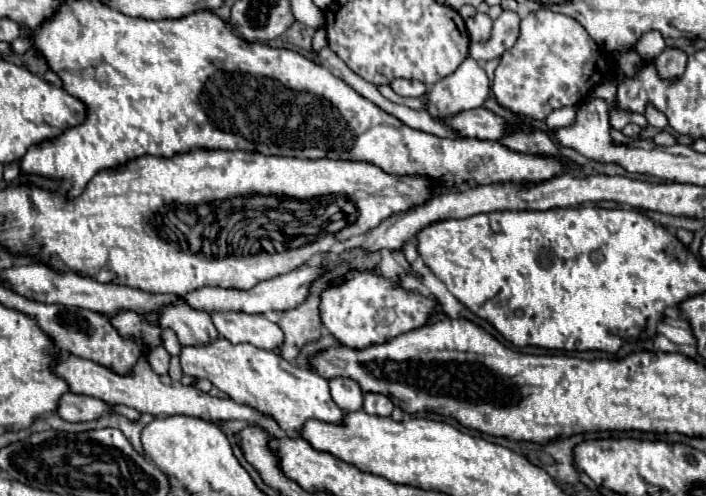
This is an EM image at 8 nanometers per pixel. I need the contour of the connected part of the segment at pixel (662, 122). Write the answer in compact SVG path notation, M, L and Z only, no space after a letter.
M651 104L647 106L644 115L647 118L649 124L659 131L665 129L665 127L668 125L668 120L665 115L658 109L655 109L655 107Z

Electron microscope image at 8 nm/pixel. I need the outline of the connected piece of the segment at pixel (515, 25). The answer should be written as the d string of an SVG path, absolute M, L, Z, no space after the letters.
M502 11L494 21L492 37L486 43L470 43L470 57L484 63L500 57L504 51L512 49L520 35L520 15L516 11Z

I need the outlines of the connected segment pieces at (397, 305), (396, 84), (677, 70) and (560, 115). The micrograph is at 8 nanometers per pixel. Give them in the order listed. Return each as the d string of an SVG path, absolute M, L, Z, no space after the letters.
M348 271L342 283L330 285L320 293L322 325L342 343L362 349L374 343L386 343L402 333L424 327L436 313L436 301L412 291L406 291L396 281L374 271Z
M394 79L390 83L392 91L402 95L402 97L422 97L422 93L428 91L428 87L424 83L418 81L410 81L410 79Z
M666 49L660 57L656 57L654 65L662 79L680 79L686 69L686 53L680 49Z
M560 107L556 111L552 111L548 117L546 117L546 127L548 129L556 129L556 127L568 127L570 123L574 123L574 107Z

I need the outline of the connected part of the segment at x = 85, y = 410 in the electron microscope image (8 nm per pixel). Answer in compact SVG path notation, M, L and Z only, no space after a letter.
M64 393L56 407L56 415L70 423L92 421L108 413L110 407L106 403L98 403L98 399L86 399L86 395L74 395L74 393Z

